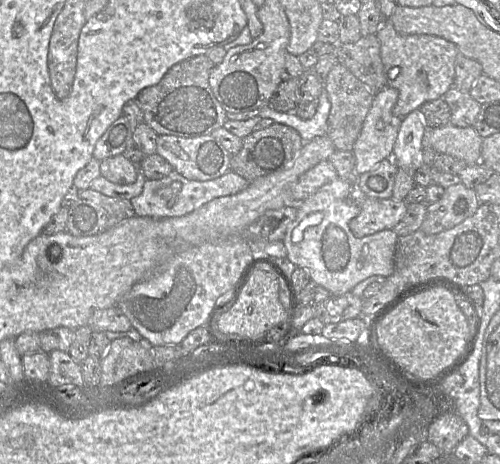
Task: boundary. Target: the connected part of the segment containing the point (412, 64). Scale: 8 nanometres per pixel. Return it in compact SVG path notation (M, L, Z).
M384 19L376 32L380 43L386 85L398 91L393 107L394 116L403 118L424 103L443 98L454 86L455 61L459 55L456 45L444 38L427 34L400 34L388 19Z

